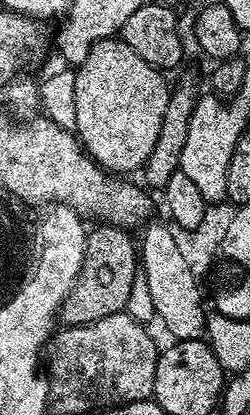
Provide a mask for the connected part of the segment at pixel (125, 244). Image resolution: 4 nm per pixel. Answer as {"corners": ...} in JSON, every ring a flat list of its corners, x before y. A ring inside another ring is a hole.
{"corners":[[97,225,89,234,88,258,85,261,84,274,81,283,70,295,65,305,66,328,85,326,99,321,100,318,110,317,126,310,131,283,139,266,139,247,130,232,124,227]]}

